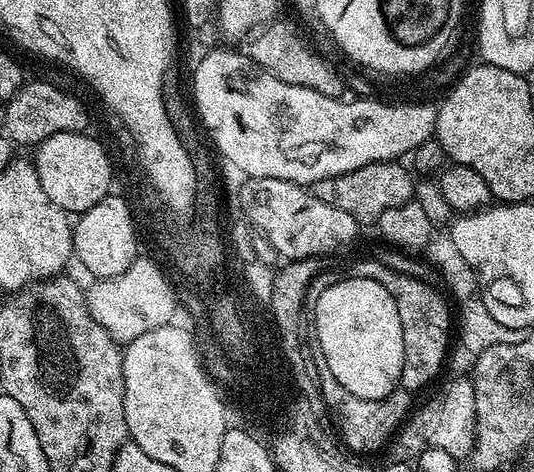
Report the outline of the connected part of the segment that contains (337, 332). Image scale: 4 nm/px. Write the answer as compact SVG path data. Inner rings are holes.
M344 276L340 282L335 282L332 286L325 287L320 292L319 299L315 302L315 338L319 341L318 353L325 360L325 364L329 364L329 372L333 372L333 376L337 376L337 384L341 384L341 388L353 392L353 396L361 396L365 400L381 400L385 396L389 396L389 392L393 392L399 386L401 364L403 363L401 316L397 316L397 304L393 304L393 296L389 292L385 292L385 288L377 280Z

